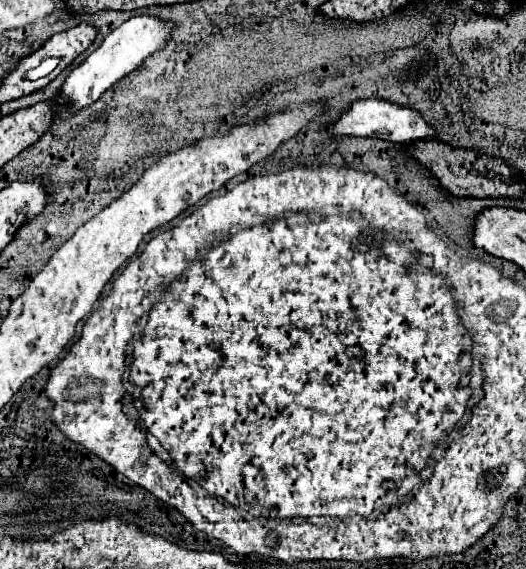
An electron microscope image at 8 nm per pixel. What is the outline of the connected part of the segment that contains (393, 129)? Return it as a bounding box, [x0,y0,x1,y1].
[329,99,437,145]

